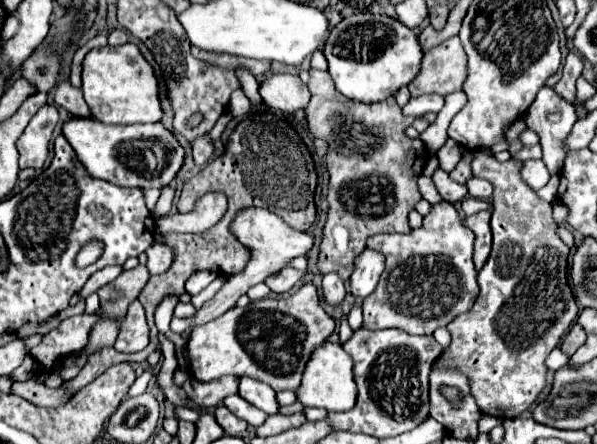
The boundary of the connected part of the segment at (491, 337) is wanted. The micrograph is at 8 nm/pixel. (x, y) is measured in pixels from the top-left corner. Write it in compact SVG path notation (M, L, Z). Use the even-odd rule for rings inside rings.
M473 151L473 156L473 175L494 184L492 260L486 260L478 272L480 294L472 310L456 316L446 326L452 334L452 344L440 354L438 366L454 368L468 376L470 394L482 414L516 418L542 392L546 384L544 360L578 316L578 306L566 280L570 250L556 236L552 204L540 200L522 182L520 160L498 162L482 151ZM516 250L522 254L520 260L508 260L508 254Z

